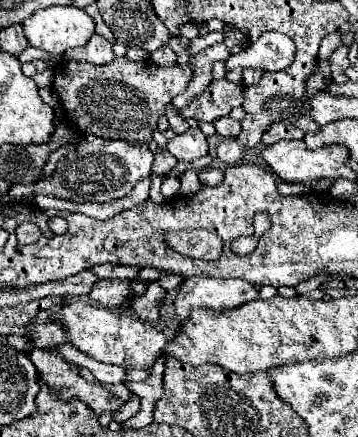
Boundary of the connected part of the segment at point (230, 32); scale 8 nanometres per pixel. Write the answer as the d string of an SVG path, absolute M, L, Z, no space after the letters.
M226 25L226 29L224 29L224 43L232 49L232 53L240 53L242 49L248 47L246 37L240 35L240 31L232 25Z

